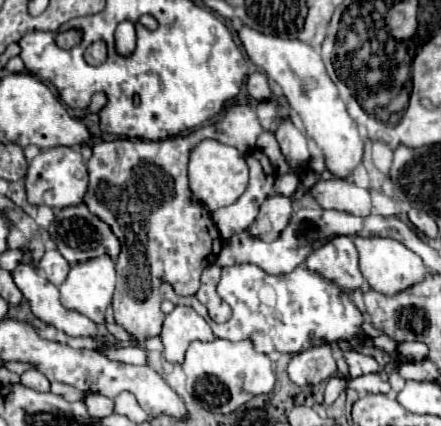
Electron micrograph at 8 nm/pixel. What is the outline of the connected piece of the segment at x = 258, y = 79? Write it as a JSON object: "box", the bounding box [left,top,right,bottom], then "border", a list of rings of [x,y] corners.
{"box":[246,72,272,102],"border":[[[262,72],[250,74],[246,86],[248,86],[250,96],[256,98],[256,100],[260,100],[260,102],[262,102],[262,100],[268,100],[268,98],[272,96],[270,86],[268,86],[268,78],[266,78],[266,74],[262,74]]]}

